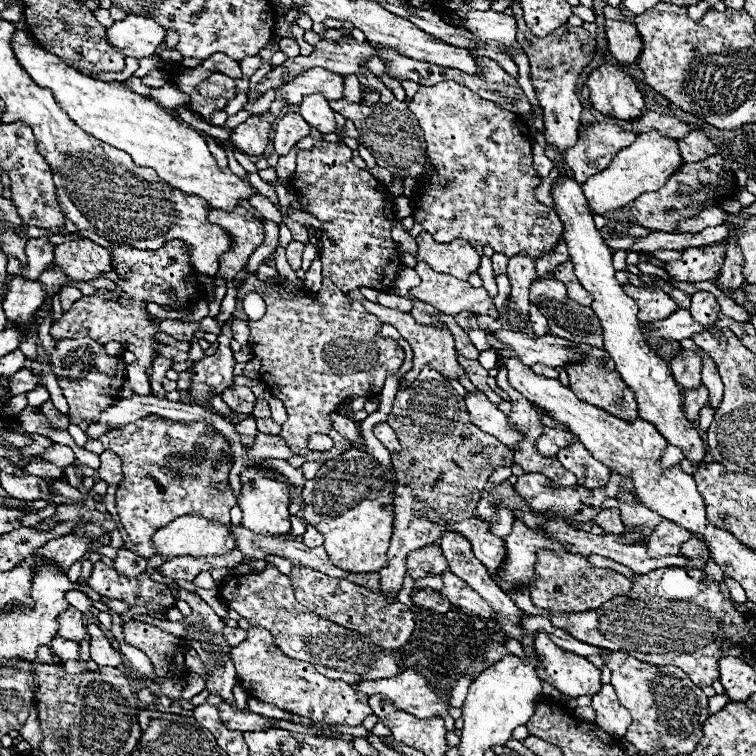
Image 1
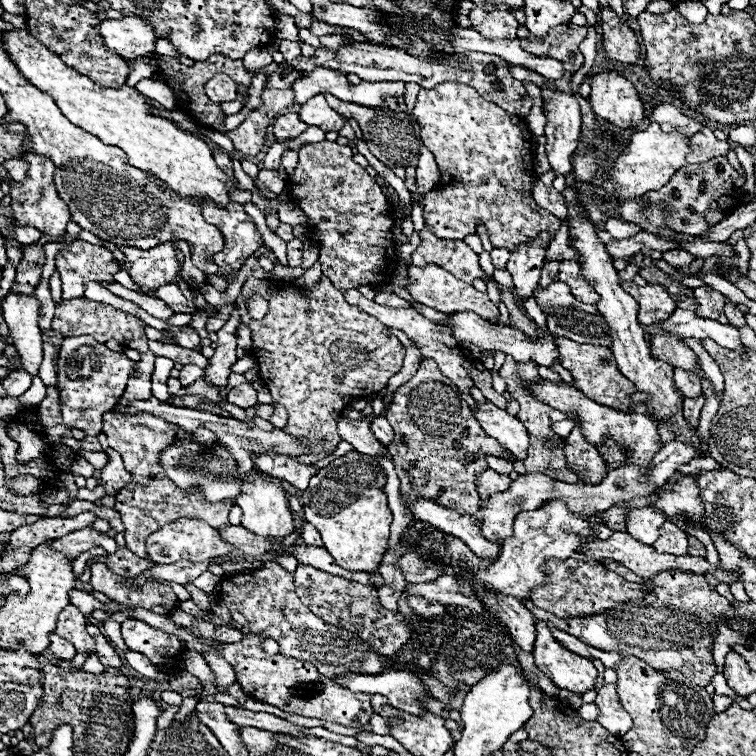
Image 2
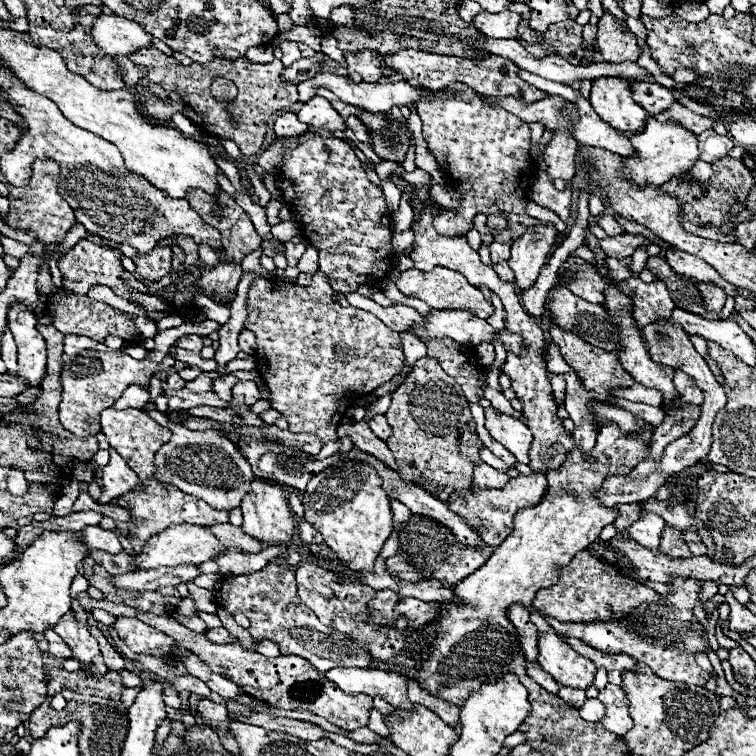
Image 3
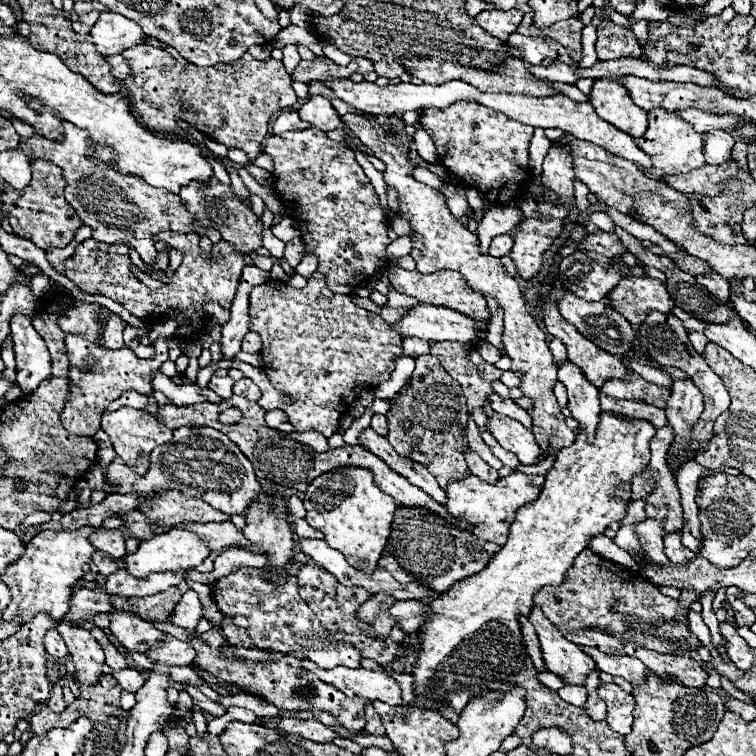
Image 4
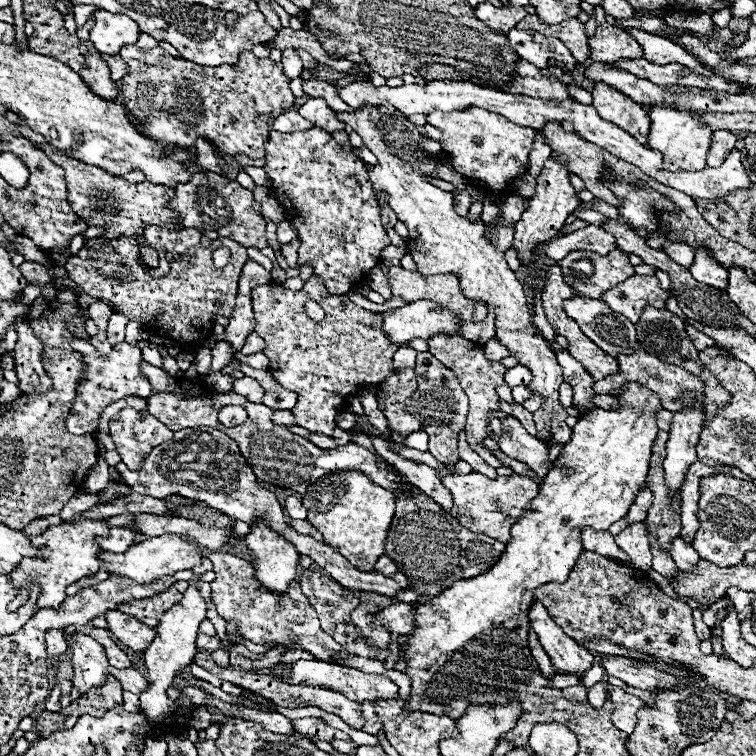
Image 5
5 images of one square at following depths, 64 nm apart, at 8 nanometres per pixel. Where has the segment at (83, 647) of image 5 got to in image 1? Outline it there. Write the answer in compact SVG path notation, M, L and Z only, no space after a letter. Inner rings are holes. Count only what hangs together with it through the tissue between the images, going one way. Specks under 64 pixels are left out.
M68 606L60 616L58 616L60 628L58 628L58 636L66 638L66 640L74 640L74 642L82 642L84 638L88 638L84 622L82 622L82 612L78 612L76 608Z

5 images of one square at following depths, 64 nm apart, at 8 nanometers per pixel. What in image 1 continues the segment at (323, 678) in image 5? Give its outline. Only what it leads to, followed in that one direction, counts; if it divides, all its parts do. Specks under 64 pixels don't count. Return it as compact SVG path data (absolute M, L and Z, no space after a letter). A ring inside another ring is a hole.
M404 670L392 678L362 680L352 686L358 692L366 692L368 696L372 696L372 694L388 696L396 708L406 710L406 712L414 714L416 718L440 716L446 720L446 728L454 730L454 720L446 710L448 698L446 700L438 698L434 688L426 682L426 678L414 670Z

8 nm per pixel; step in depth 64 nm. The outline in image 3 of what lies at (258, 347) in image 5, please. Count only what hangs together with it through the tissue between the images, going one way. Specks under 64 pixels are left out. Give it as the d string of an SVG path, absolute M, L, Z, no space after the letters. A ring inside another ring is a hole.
M244 330L242 332L242 336L238 338L238 344L240 344L240 348L242 348L242 352L246 352L246 354L254 354L256 352L256 336L254 336L254 332L250 332L250 330Z

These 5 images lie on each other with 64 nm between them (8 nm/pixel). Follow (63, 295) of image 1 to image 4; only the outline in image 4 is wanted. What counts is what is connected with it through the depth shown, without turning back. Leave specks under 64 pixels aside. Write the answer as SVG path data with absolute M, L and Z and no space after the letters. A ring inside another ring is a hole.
M188 232L188 246L184 246L180 252L184 254L182 264L172 274L168 284L162 284L158 290L150 290L144 286L130 270L130 246L128 244L106 244L96 240L84 240L74 256L64 260L64 276L68 276L82 292L88 294L102 294L118 304L122 304L132 316L148 320L150 324L158 324L164 320L178 320L180 326L192 326L192 334L202 334L204 326L208 324L204 306L208 302L218 302L224 310L230 310L238 280L244 268L244 254L236 252L234 246L226 240L220 240L212 246L210 258L202 258L200 252L200 236L194 232ZM214 254L220 254L220 264L216 262Z

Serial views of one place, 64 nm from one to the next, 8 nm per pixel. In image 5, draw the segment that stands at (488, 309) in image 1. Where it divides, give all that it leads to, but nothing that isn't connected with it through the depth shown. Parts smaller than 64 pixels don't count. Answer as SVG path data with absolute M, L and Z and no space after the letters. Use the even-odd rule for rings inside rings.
M392 266L388 274L392 296L400 296L406 302L410 302L410 300L432 300L434 304L450 310L454 316L458 316L460 320L466 320L466 322L486 320L486 306L478 304L478 302L472 302L472 300L466 300L460 292L458 278L454 274L438 274L438 276L428 276L426 278L420 272L410 272L410 270L405 270L400 266Z

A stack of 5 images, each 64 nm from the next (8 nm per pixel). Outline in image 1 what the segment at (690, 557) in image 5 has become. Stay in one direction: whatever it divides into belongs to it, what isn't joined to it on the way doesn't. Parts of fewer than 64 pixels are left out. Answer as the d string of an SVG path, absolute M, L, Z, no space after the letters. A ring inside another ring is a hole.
M662 520L662 524L658 524L658 528L654 530L650 542L646 542L646 546L650 548L650 556L672 556L678 554L682 544L690 538L692 534L686 528L670 520Z

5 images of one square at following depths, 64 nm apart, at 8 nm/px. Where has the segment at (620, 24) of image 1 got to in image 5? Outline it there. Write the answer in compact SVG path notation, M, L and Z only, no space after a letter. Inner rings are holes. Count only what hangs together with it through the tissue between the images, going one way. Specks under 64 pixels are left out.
M610 24L598 26L596 34L590 38L590 58L594 62L620 62L620 60L638 60L644 52L640 44L624 30Z

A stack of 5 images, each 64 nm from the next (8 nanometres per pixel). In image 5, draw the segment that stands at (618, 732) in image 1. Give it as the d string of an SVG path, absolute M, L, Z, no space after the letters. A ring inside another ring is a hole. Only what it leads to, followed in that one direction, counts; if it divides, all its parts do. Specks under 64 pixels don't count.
M608 686L608 700L614 700L614 714L612 714L614 726L626 734L632 734L638 722L636 712L644 708L644 700L640 700L638 696L626 694L616 686Z

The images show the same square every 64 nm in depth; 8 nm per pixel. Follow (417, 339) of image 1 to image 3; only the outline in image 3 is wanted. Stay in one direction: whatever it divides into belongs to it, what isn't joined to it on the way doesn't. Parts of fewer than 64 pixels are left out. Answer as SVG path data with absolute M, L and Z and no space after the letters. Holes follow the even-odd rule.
M352 292L346 298L356 308L362 308L362 310L378 316L388 328L398 330L398 332L406 332L406 328L410 328L410 324L420 320L420 314L410 306L402 306L402 304L398 304L398 306L380 306L374 300L360 296L358 292ZM424 340L428 354L434 356L444 372L452 376L464 390L468 402L478 404L484 396L484 384L490 374L490 368L478 362L478 356L472 346L458 344L454 340Z

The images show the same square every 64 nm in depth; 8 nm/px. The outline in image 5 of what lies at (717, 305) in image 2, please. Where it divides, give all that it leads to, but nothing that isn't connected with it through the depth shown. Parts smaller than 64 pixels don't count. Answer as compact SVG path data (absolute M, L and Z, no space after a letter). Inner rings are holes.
M698 248L696 252L696 260L690 268L692 276L702 282L702 284L710 284L718 290L724 290L726 288L726 280L728 280L728 270L724 266L720 266L714 258L712 258L712 252L708 248Z

